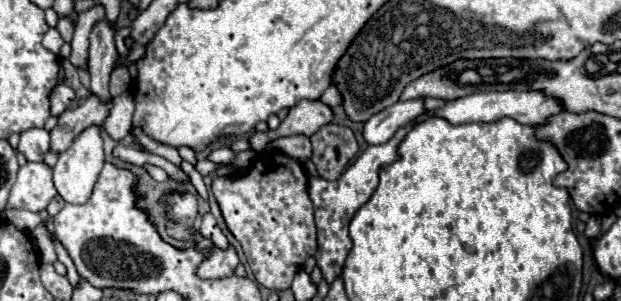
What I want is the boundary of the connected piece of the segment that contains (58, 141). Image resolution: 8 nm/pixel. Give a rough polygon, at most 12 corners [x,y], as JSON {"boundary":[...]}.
{"boundary":[[90,96],[60,114],[50,152],[64,152],[82,130],[100,126],[110,104]]}

